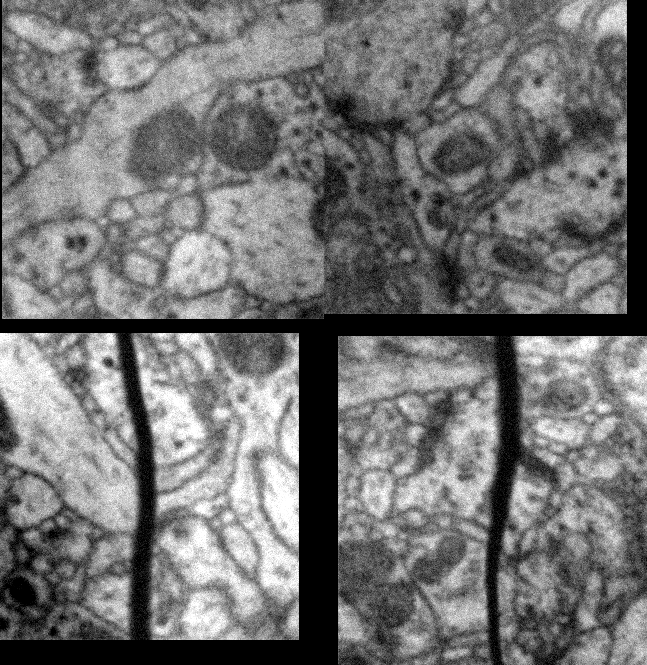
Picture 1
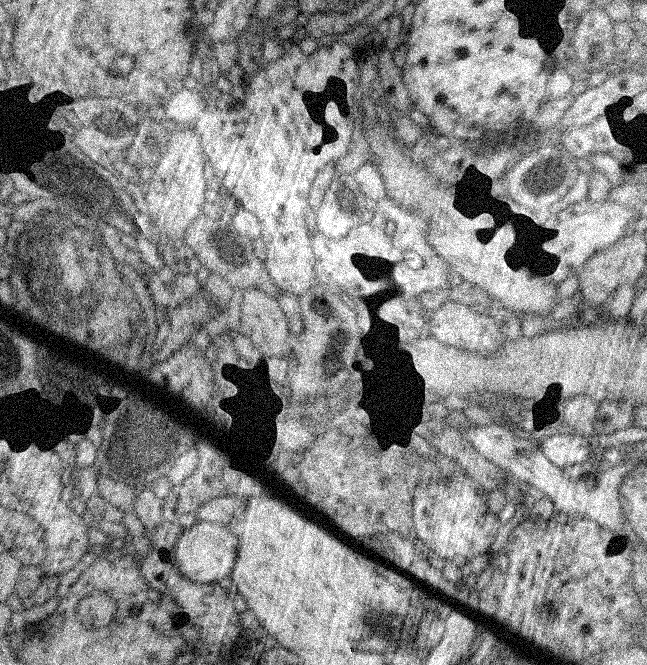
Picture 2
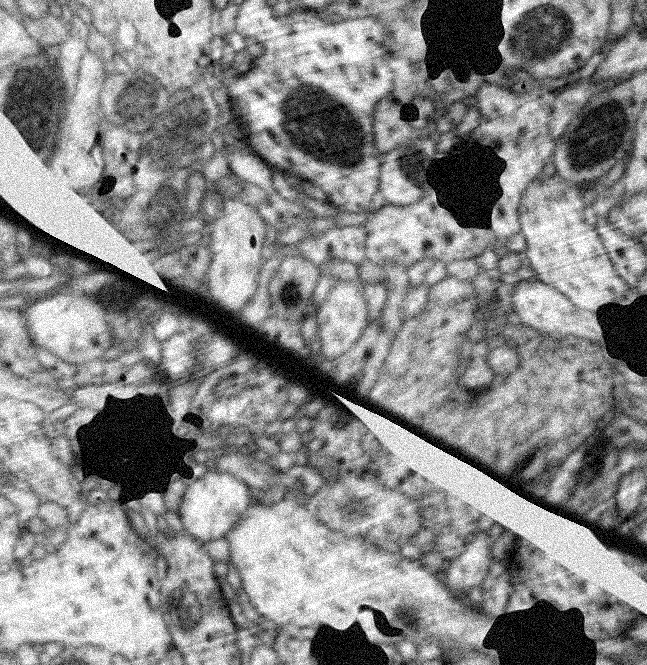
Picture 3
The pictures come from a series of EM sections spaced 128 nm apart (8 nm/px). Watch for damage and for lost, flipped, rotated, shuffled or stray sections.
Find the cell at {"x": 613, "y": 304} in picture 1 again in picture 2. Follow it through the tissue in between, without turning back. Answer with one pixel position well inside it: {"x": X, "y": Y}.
{"x": 264, "y": 319}

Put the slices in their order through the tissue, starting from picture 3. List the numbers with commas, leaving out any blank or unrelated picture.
3, 2, 1

